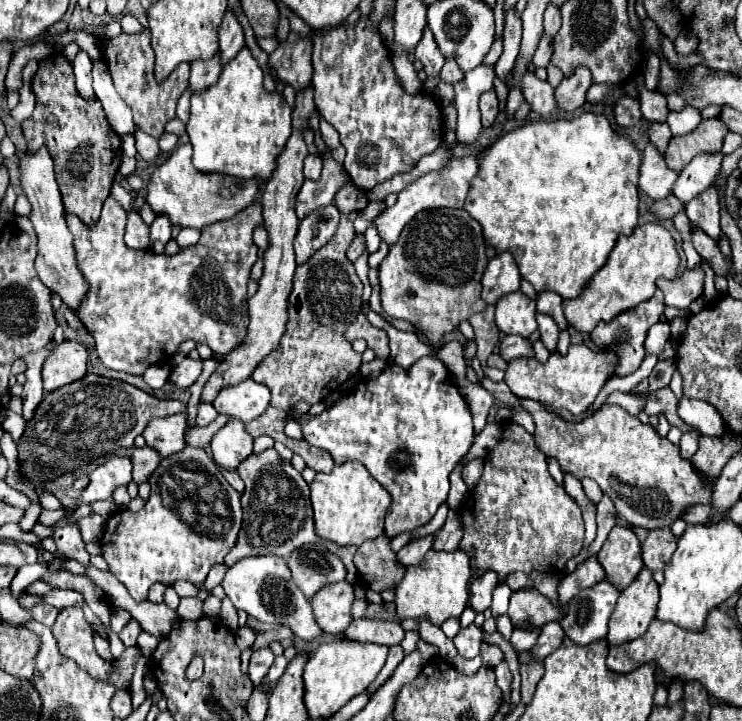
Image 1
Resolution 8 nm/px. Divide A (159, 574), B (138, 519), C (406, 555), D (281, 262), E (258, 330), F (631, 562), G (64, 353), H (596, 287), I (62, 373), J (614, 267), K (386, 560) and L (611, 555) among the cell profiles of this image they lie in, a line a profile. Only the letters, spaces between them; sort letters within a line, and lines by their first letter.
A B
C
D E
F L
G I
H J
K

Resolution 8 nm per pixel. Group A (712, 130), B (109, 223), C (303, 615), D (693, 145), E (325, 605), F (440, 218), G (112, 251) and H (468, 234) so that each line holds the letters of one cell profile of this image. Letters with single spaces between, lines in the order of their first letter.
A D
B G
C
E
F H

